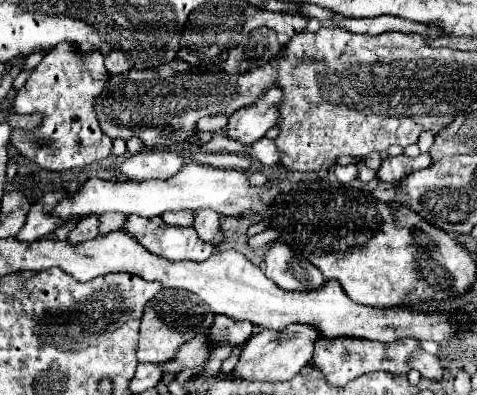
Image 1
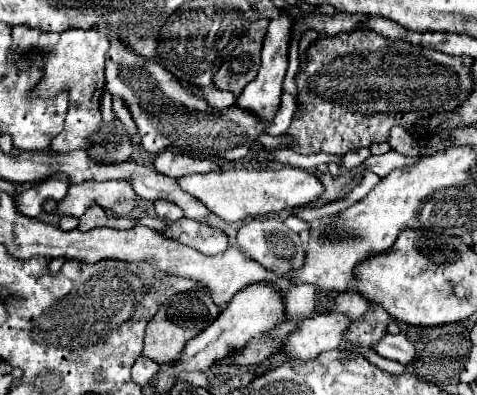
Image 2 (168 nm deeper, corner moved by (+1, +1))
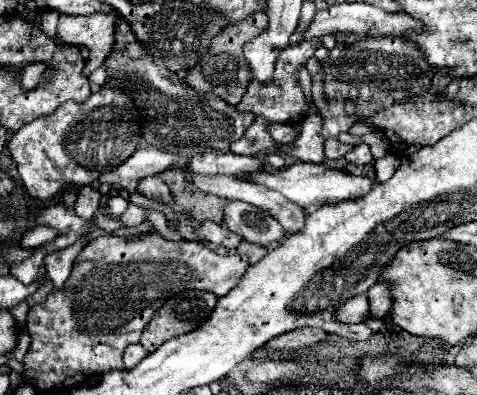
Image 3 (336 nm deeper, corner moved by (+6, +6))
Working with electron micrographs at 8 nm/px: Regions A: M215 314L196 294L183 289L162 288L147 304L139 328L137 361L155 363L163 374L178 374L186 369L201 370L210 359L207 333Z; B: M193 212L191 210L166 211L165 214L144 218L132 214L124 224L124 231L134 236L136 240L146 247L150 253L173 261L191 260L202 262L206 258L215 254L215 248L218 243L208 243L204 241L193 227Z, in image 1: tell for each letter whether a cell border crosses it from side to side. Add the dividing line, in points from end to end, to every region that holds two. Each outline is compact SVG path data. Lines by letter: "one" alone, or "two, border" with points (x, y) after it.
A: two, border (205, 337), (197, 335), (186, 340), (172, 358), (159, 365)
B: two, border (161, 216), (167, 224), (192, 226)

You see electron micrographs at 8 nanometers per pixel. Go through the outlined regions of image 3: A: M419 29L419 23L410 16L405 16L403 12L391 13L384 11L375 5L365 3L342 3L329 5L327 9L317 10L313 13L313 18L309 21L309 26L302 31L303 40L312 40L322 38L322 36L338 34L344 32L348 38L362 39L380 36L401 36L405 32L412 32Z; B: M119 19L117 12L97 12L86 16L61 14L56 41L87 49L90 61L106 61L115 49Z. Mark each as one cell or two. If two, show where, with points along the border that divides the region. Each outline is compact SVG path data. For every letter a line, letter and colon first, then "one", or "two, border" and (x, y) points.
A: one
B: one

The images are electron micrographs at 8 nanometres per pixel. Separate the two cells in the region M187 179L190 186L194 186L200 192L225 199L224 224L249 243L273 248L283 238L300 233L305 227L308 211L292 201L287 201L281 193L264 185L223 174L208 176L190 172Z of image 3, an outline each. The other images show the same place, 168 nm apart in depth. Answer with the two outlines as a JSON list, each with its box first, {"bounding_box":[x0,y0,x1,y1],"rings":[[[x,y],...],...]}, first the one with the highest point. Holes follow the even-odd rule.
[{"bounding_box":[187,172,308,237],"rings":[[[190,172],[187,179],[190,186],[194,186],[195,189],[206,195],[219,197],[225,199],[225,201],[244,201],[253,205],[253,207],[263,209],[270,216],[276,218],[286,237],[300,233],[305,227],[308,211],[299,207],[296,203],[292,203],[292,201],[287,201],[281,193],[264,185],[249,180],[240,180],[237,176],[223,174],[208,176]]]},{"bounding_box":[223,201,286,248],"rings":[[[226,201],[223,217],[226,227],[249,243],[273,248],[286,237],[276,218],[244,201]]]}]

